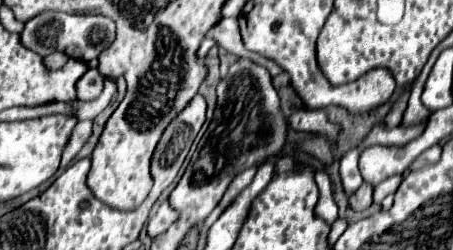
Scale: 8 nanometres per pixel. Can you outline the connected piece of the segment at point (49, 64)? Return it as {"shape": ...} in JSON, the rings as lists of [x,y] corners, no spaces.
{"shape":[[[53,52],[53,54],[49,54],[49,56],[43,58],[43,64],[45,64],[47,70],[59,70],[61,66],[67,64],[67,60],[69,60],[67,54],[63,54],[63,52]]]}

